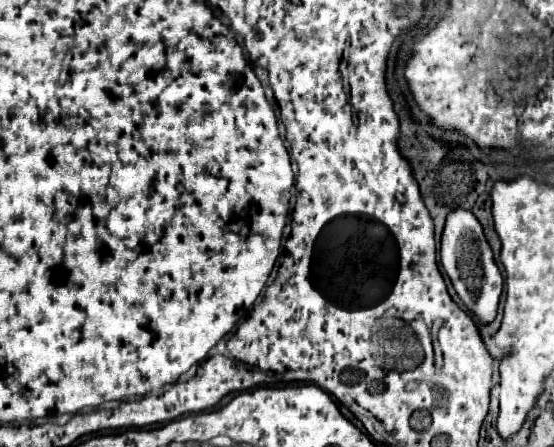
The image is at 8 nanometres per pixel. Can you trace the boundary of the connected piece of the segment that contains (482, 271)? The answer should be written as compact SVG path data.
M456 208L446 216L446 226L442 232L442 244L440 244L440 262L446 270L446 274L452 280L454 290L466 304L466 310L470 314L476 314L476 318L482 324L488 324L496 318L498 300L502 292L502 274L494 262L492 248L484 236L484 230L478 222L478 218L464 208Z

